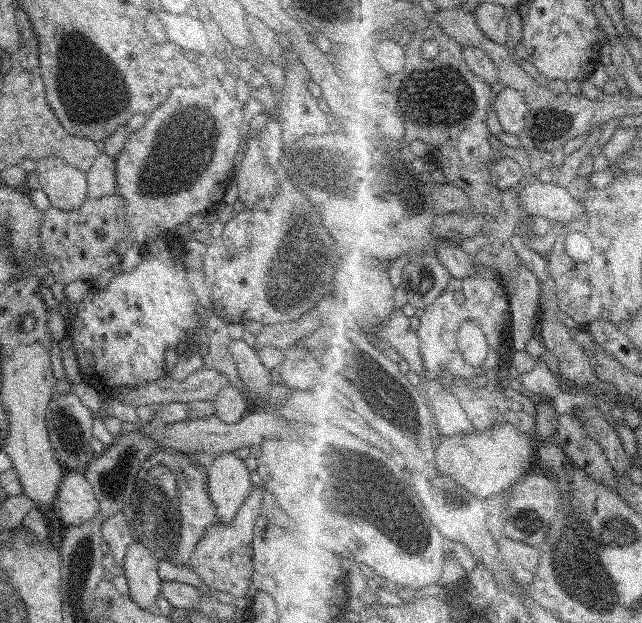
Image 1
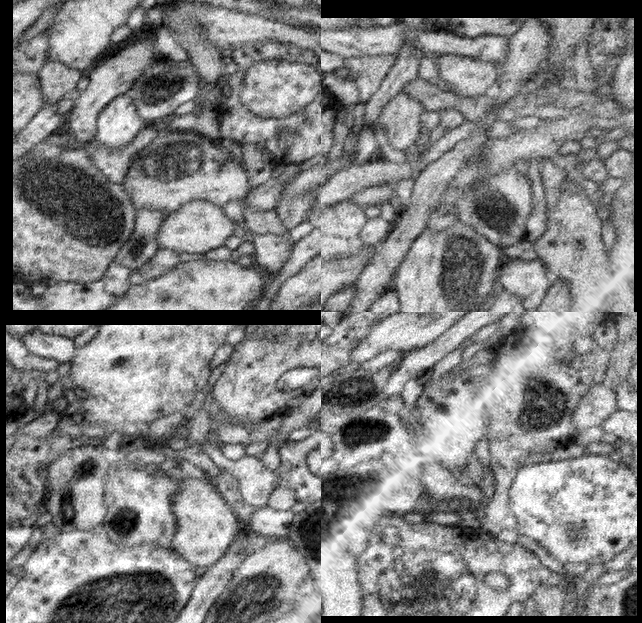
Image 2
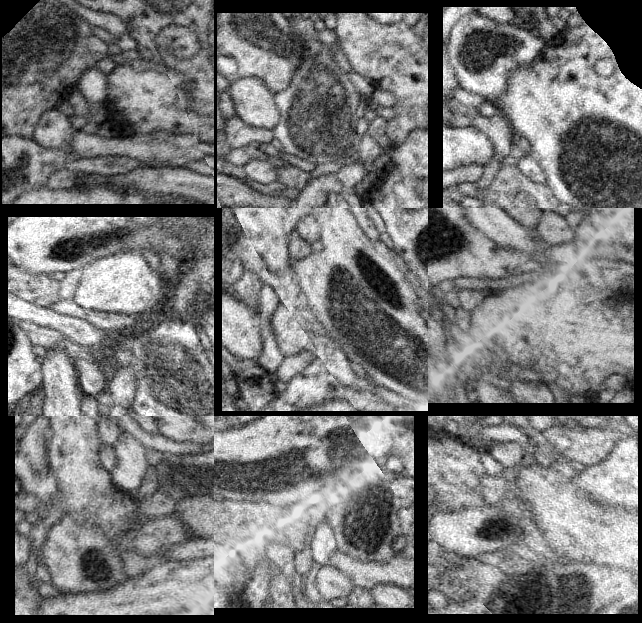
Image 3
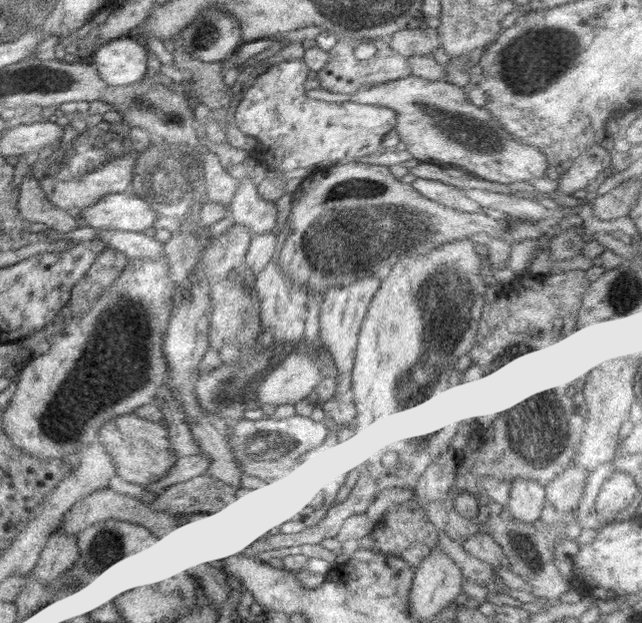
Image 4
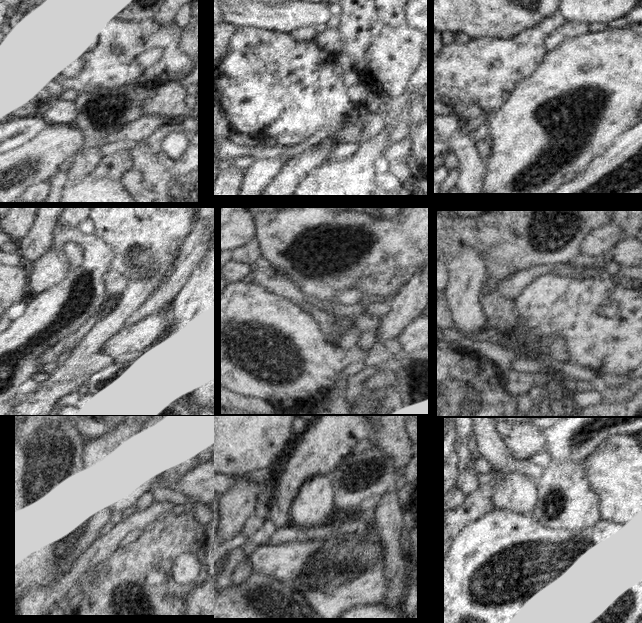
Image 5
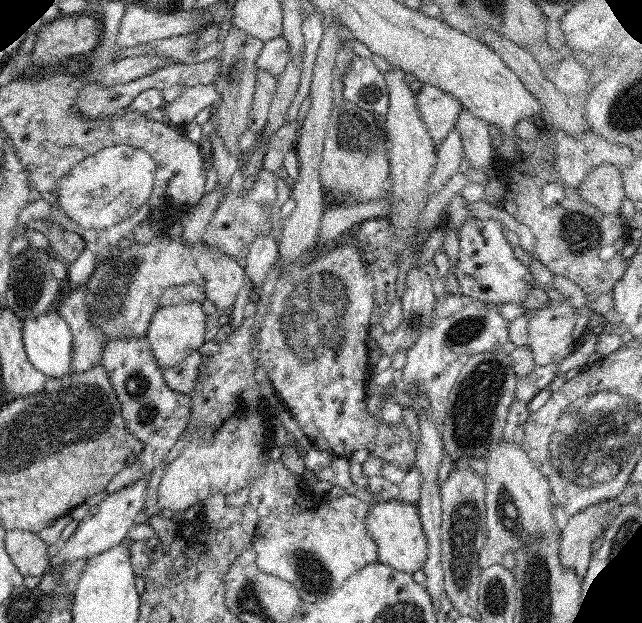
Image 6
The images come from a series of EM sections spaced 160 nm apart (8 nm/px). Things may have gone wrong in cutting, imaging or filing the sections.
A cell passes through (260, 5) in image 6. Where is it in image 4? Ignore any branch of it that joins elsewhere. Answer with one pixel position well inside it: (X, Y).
(412, 43)

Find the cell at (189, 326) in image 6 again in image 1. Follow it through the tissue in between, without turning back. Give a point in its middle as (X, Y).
(229, 483)

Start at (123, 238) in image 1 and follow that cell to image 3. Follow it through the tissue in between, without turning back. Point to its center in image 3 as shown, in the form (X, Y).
(533, 205)

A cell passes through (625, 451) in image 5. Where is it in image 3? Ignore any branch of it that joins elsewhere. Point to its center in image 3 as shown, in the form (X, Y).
(116, 284)

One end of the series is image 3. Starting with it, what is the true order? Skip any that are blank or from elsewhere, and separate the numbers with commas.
3, 4, 1, 5, 2, 6

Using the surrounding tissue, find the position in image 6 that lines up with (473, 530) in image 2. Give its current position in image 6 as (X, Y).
(598, 362)

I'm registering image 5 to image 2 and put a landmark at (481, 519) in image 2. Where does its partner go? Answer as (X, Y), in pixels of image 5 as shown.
(495, 336)

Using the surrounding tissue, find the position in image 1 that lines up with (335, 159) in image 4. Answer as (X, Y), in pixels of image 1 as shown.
(208, 282)

